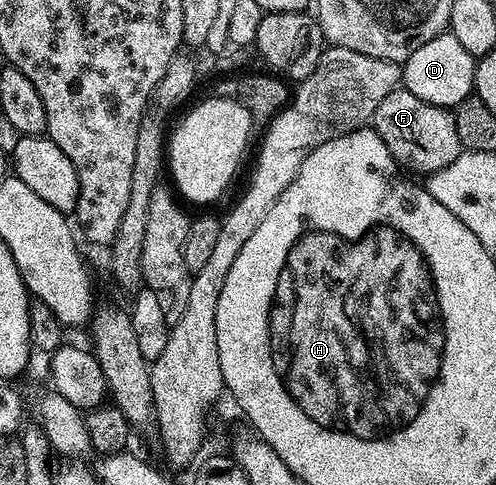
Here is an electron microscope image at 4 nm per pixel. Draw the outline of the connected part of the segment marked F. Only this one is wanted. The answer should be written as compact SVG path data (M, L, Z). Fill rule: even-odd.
M405 88L388 92L388 96L380 100L380 108L376 108L372 119L372 129L380 136L380 140L384 140L399 167L411 175L432 175L452 164L452 160L456 160L456 156L463 151L460 136L456 136L453 113L447 107L433 106L420 100L420 96L412 96L412 92Z

